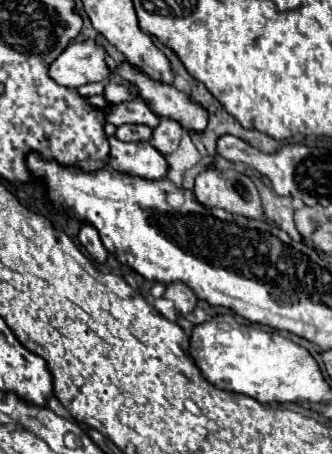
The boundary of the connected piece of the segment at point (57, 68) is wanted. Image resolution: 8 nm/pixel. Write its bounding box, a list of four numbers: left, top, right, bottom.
[49,40,111,88]

